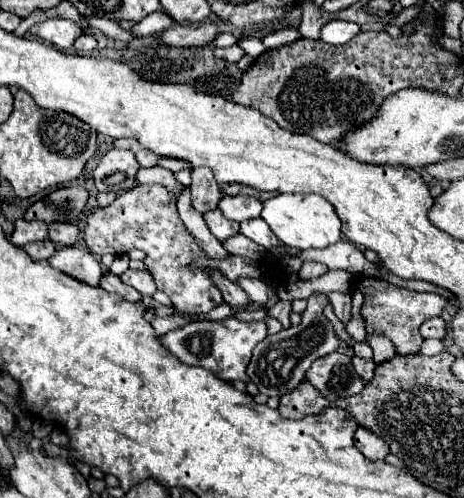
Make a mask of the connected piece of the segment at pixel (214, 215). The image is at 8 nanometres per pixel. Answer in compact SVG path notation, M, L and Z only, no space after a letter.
M219 209L205 213L203 219L205 219L209 231L211 231L211 233L217 237L217 241L221 241L221 243L227 241L229 237L233 237L233 235L239 233L239 223L237 223L237 221L225 219L223 213L221 213Z

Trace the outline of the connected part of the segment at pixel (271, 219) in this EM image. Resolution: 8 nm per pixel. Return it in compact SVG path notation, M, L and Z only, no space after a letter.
M295 193L295 195L275 195L273 199L263 203L261 217L267 221L277 239L295 249L311 249L311 247L327 247L339 241L339 217L333 205L317 195L317 193Z

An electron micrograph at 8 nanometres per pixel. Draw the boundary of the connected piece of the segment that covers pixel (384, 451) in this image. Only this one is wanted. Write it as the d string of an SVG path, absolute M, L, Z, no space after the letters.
M359 427L355 431L355 447L371 461L383 461L389 455L389 447L385 445L385 441L365 427Z

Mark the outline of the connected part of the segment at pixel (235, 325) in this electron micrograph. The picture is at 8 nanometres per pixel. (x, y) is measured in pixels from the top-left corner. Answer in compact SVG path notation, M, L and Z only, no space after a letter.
M235 317L223 321L191 321L183 327L177 327L159 337L161 345L175 355L181 363L191 367L203 367L215 373L223 381L249 381L245 369L251 361L251 353L259 341L267 337L267 327L263 321L241 323Z

